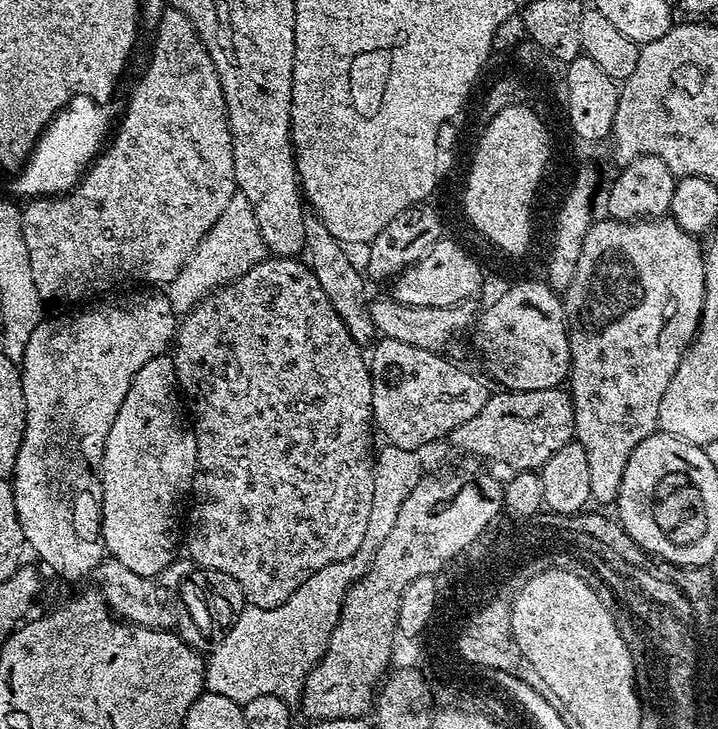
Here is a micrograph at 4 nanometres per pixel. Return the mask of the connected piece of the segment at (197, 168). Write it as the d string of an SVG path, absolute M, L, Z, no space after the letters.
M175 6L165 7L158 17L158 23L160 25L156 28L156 45L152 48L152 61L149 62L144 77L137 82L136 89L128 100L128 109L124 112L124 121L121 122L120 129L117 132L115 129L106 147L88 165L76 187L69 188L63 194L29 199L23 205L24 237L30 250L30 260L36 272L36 279L39 280L40 287L45 293L53 292L60 300L87 301L100 294L95 294L95 292L102 291L104 284L112 284L115 280L149 280L152 283L149 285L152 286L160 286L163 280L165 282L175 280L185 262L196 253L196 248L206 238L208 231L218 222L218 218L222 218L222 210L230 206L232 195L238 191L235 156L232 149L232 130L228 125L228 106L224 100L224 87L220 81L216 63L212 60L212 54L208 51L207 44L201 40L192 17L184 9Z

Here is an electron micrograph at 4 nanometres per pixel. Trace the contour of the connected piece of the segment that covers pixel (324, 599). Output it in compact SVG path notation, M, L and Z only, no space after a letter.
M322 566L322 570L306 578L306 582L302 582L302 586L298 586L298 590L294 590L294 594L290 594L286 602L273 608L245 607L243 614L235 617L227 625L228 633L217 642L216 649L210 654L207 653L205 689L210 692L221 692L223 696L228 696L241 706L250 698L258 698L258 694L274 694L285 698L299 697L308 672L328 649L328 639L338 622L348 593L348 587L344 584L346 580L338 578L342 576L335 566Z

